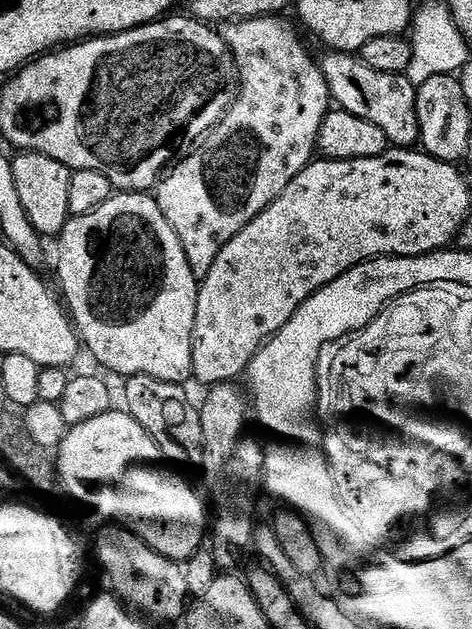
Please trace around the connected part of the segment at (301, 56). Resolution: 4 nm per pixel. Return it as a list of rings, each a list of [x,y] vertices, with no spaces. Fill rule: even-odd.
[[[255,16],[253,20],[234,20],[223,25],[222,35],[236,63],[236,75],[239,84],[236,98],[233,100],[232,106],[228,109],[227,114],[225,114],[225,116],[220,119],[220,123],[208,133],[203,143],[195,150],[189,151],[187,155],[173,167],[171,171],[161,179],[154,192],[154,199],[157,206],[162,210],[162,214],[166,214],[166,222],[170,222],[170,226],[174,226],[174,234],[178,234],[178,238],[182,242],[182,250],[186,250],[186,262],[190,262],[190,270],[194,270],[194,274],[198,278],[207,276],[210,266],[214,266],[214,258],[218,258],[218,254],[226,246],[226,242],[230,242],[230,238],[237,236],[250,221],[258,214],[262,214],[262,210],[269,208],[270,205],[280,197],[282,190],[286,190],[286,186],[290,186],[290,182],[299,172],[301,172],[306,165],[312,163],[318,152],[316,143],[320,137],[322,122],[330,111],[330,97],[328,87],[326,86],[326,78],[322,74],[317,57],[312,57],[311,54],[308,53],[307,46],[300,41],[300,36],[296,33],[297,25],[295,23],[292,25],[290,21],[284,19],[288,18],[281,18],[280,16]]]

